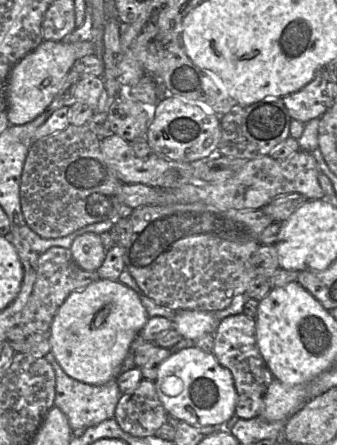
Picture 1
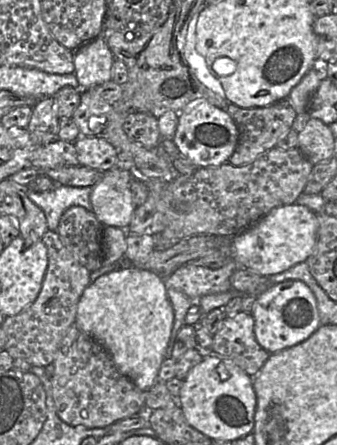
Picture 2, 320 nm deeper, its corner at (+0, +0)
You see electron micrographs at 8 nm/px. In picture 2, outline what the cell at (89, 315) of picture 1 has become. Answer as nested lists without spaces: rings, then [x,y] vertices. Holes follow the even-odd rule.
[[[122,267],[100,276],[85,288],[75,325],[107,350],[121,374],[147,392],[157,383],[173,322],[174,311],[164,278],[140,267]]]

